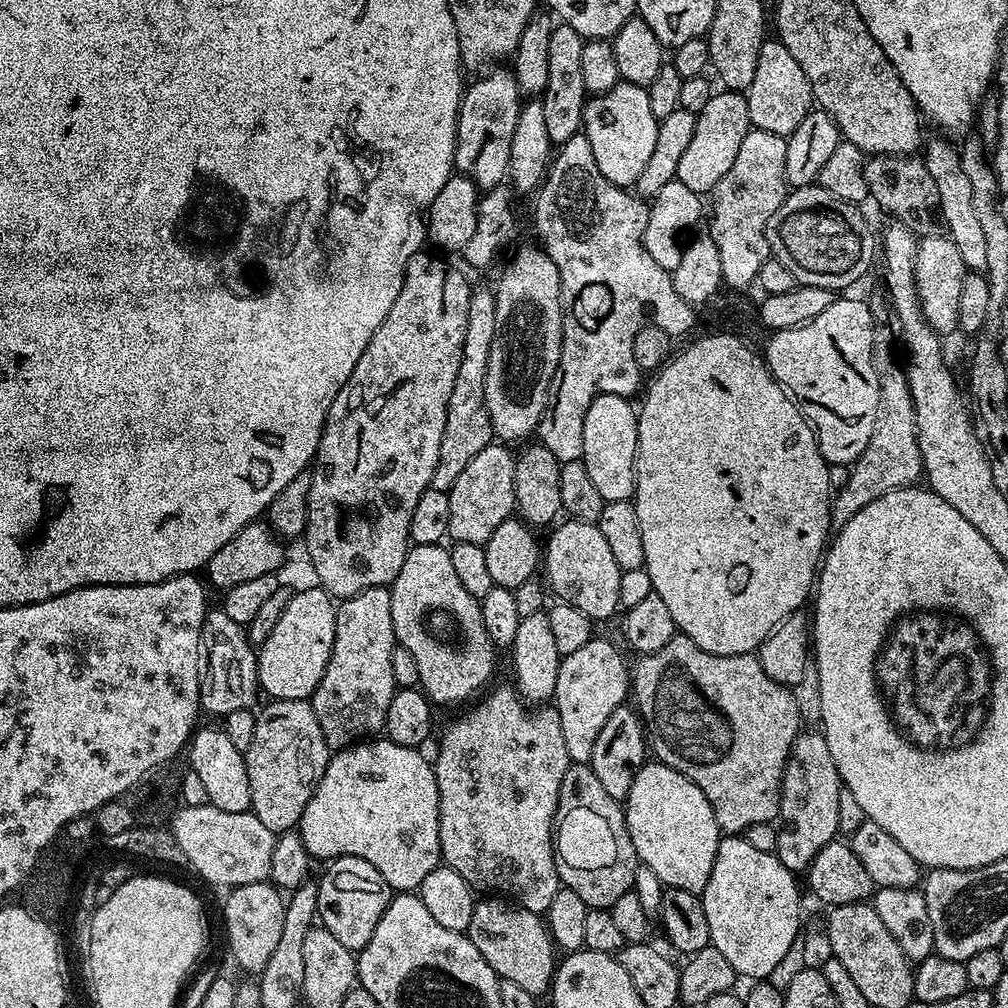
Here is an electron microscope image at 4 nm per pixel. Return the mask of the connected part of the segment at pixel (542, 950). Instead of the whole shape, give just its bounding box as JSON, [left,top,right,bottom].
[466,898,558,998]

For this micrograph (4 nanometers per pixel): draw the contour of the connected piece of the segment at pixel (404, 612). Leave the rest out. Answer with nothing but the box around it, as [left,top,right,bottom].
[390,543,498,706]

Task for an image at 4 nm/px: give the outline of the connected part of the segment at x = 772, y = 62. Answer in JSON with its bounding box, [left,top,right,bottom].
[746,38,814,138]

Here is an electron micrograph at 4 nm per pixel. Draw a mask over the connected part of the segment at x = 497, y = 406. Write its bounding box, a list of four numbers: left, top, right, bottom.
[485,247,564,442]

